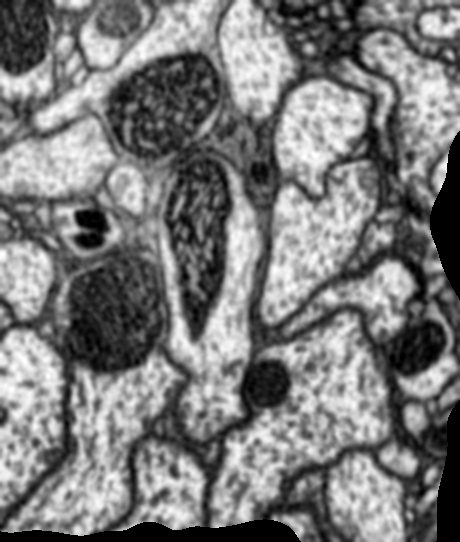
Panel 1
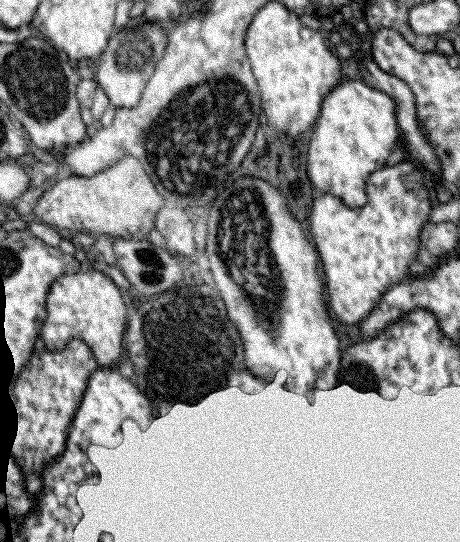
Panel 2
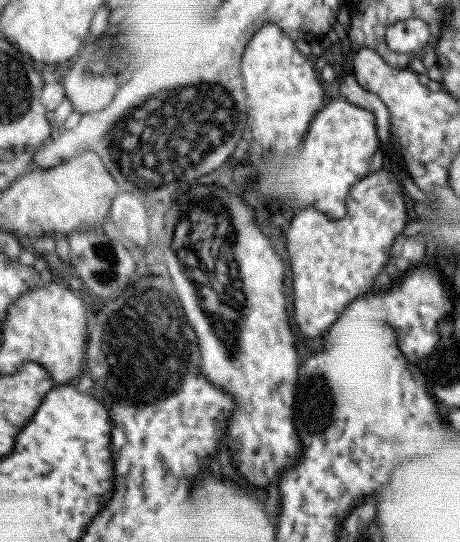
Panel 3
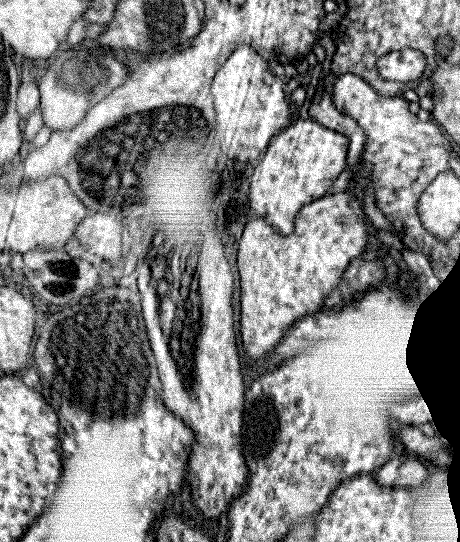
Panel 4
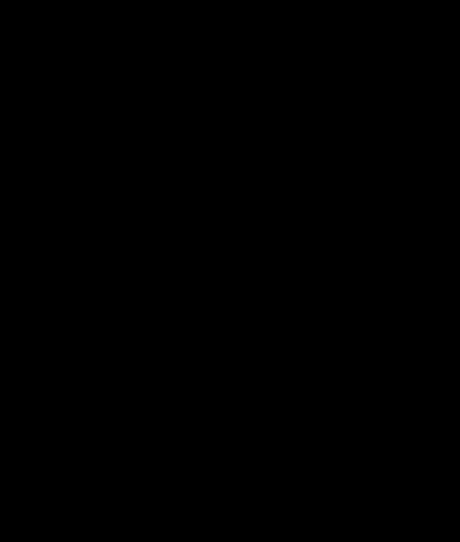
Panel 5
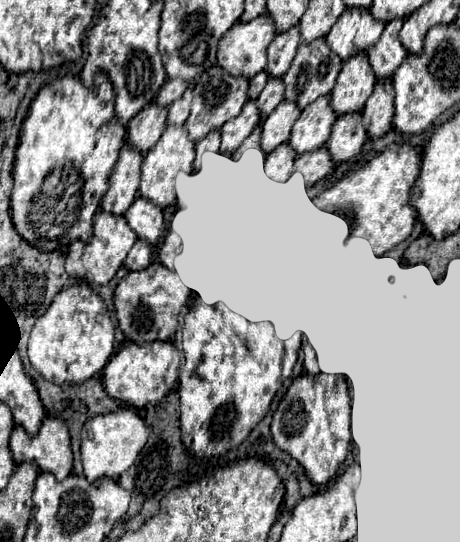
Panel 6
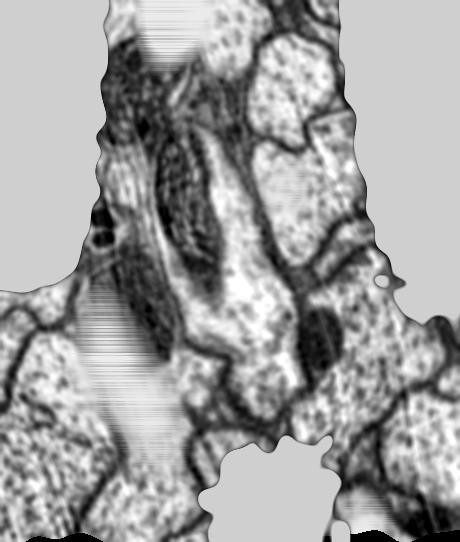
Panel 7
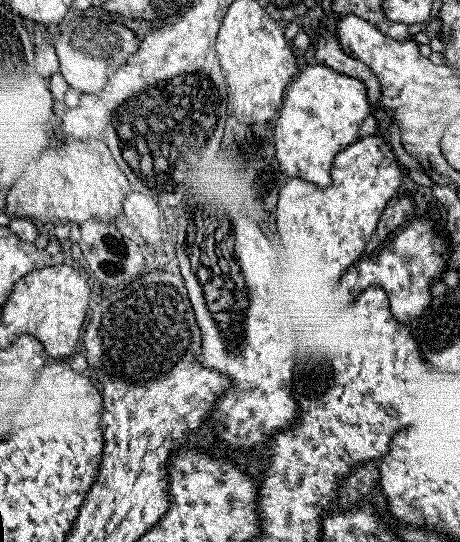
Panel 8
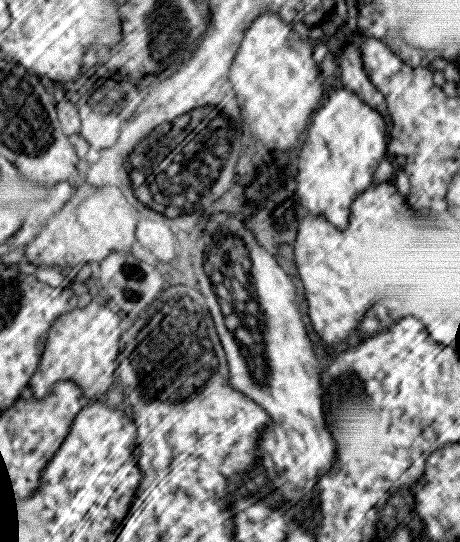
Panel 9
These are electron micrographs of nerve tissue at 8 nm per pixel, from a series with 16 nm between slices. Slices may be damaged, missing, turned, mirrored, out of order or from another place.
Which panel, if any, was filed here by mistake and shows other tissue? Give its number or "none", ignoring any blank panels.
6

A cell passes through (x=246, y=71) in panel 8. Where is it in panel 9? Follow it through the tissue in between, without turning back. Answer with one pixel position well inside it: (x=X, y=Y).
(x=275, y=72)

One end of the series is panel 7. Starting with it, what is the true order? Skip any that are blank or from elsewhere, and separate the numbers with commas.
7, 2, 1, 3, 4, 8, 9

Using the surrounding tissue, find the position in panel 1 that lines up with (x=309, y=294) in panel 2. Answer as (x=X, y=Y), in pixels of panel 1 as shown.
(x=241, y=292)

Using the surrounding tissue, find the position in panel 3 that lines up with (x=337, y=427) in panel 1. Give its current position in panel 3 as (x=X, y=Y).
(x=384, y=446)

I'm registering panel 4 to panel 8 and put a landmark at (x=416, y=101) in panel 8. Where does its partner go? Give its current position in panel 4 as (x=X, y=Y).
(x=398, y=157)

